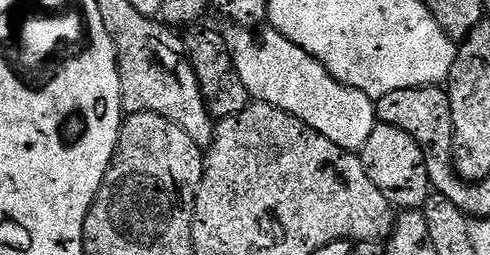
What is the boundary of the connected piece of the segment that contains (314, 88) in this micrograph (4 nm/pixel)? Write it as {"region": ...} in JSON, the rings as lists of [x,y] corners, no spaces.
{"region":[[[230,27],[224,36],[230,57],[234,60],[234,69],[240,75],[244,87],[250,92],[255,102],[271,105],[296,119],[300,119],[312,131],[324,135],[324,139],[332,139],[336,147],[347,151],[360,151],[364,143],[368,143],[368,135],[372,135],[376,124],[375,98],[364,95],[364,91],[356,91],[344,83],[340,83],[315,59],[308,55],[296,43],[292,43],[275,29],[263,28],[259,37],[254,37],[255,30],[250,27]]]}

